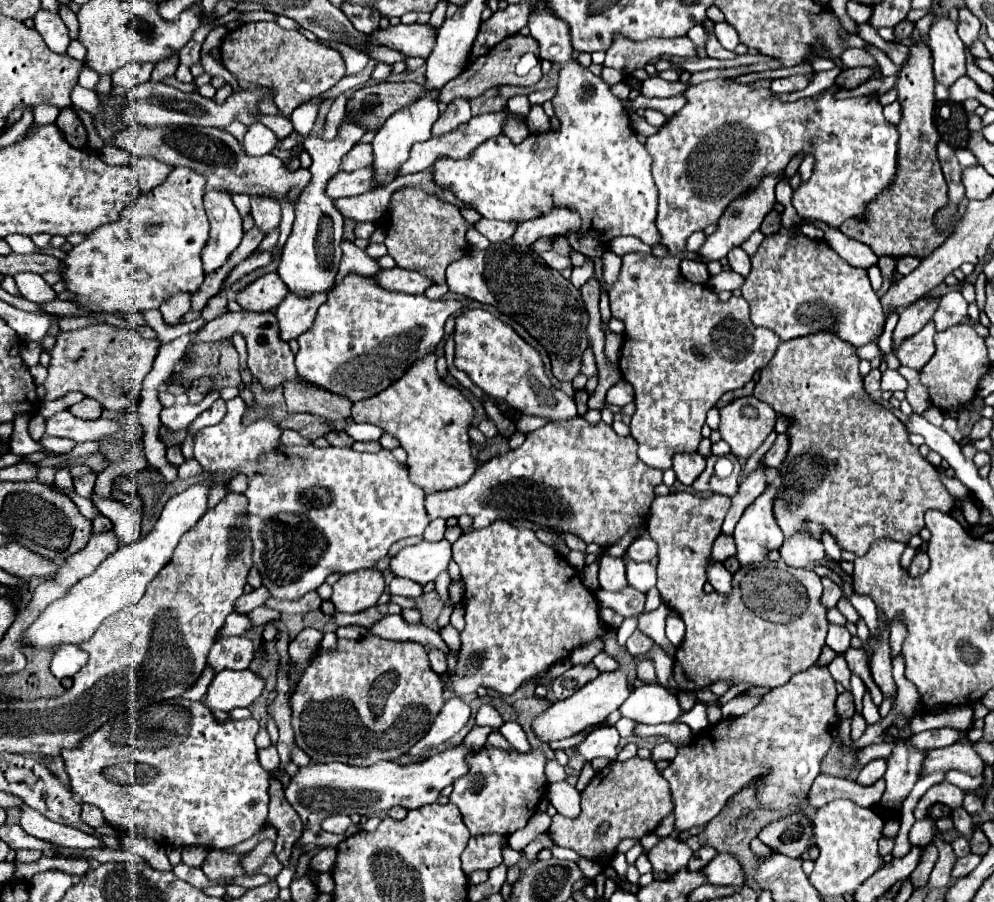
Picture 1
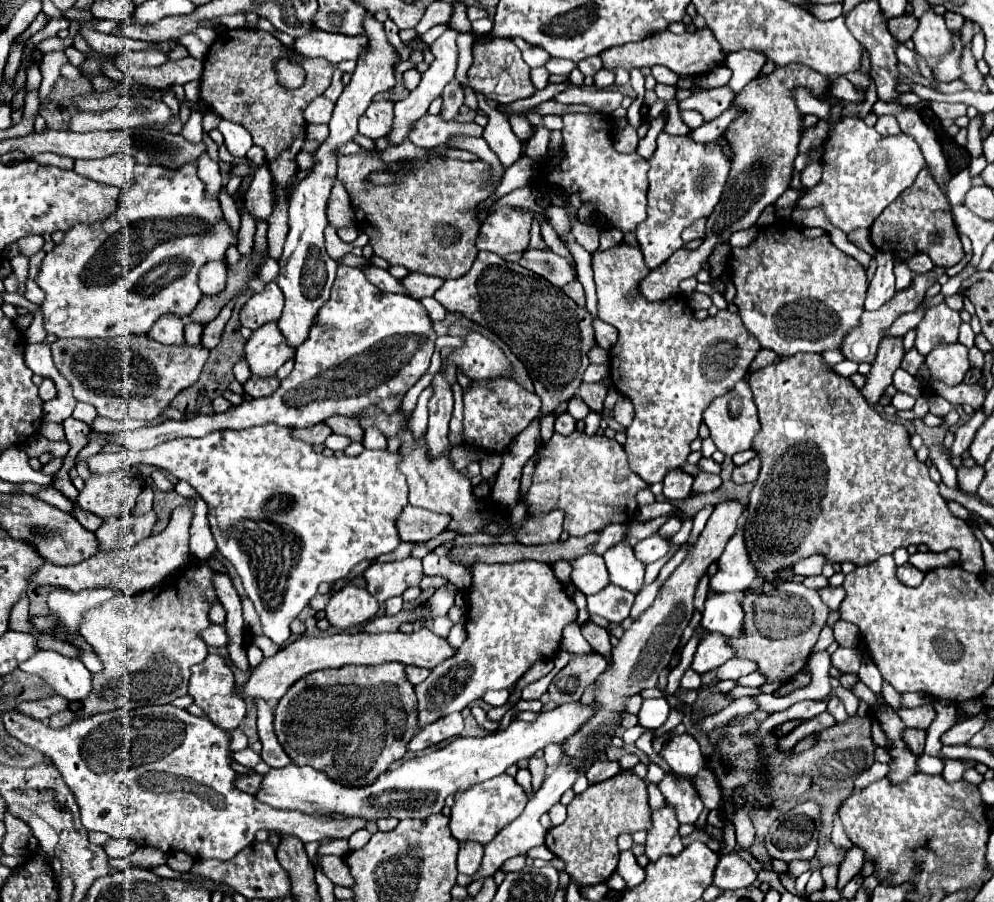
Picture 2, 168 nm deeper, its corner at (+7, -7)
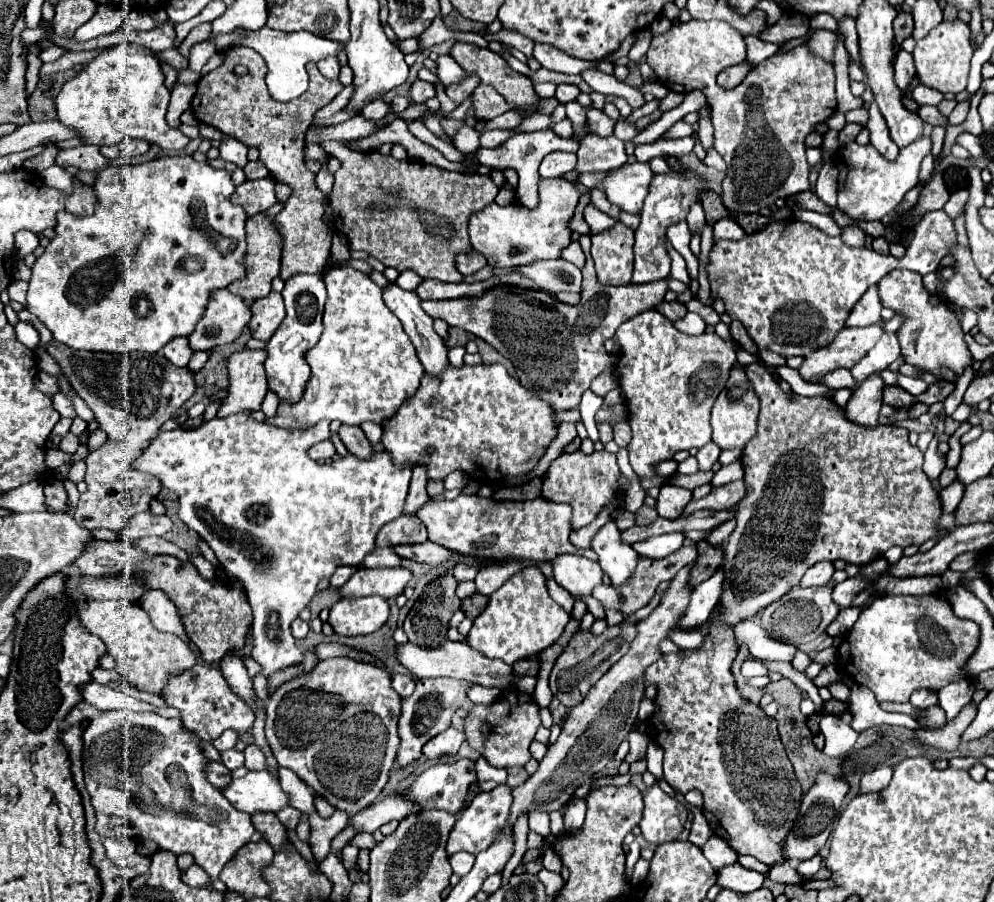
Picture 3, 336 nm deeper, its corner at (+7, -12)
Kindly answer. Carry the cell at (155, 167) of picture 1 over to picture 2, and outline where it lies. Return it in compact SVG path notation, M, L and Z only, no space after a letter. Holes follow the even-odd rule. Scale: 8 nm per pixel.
M115 153L105 159L77 159L75 173L89 177L93 181L101 181L107 185L125 187L125 183L133 181L133 171L137 161L131 155Z

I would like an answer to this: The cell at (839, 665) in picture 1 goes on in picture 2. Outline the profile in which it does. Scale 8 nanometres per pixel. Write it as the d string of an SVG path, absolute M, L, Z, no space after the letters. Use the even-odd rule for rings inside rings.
M831 697L829 703L827 703L827 711L837 719L837 723L845 721L847 719L847 711L845 711L845 705L839 697Z

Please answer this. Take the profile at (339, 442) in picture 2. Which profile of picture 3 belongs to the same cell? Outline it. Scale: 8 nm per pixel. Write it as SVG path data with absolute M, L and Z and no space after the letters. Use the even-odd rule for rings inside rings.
M325 440L325 442L319 442L315 446L309 448L309 458L311 460L329 460L335 456L335 446L331 440Z

